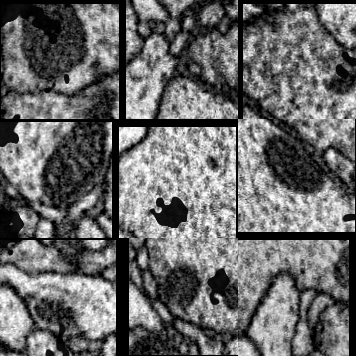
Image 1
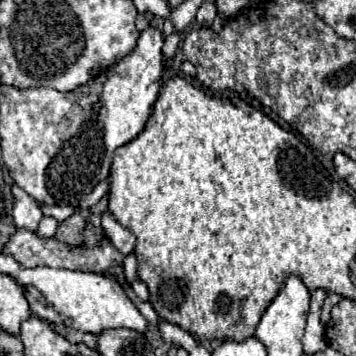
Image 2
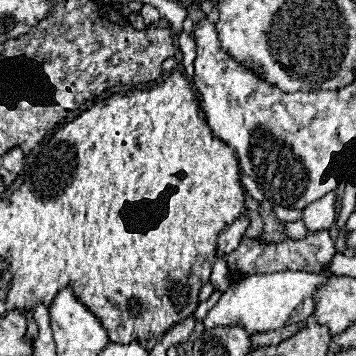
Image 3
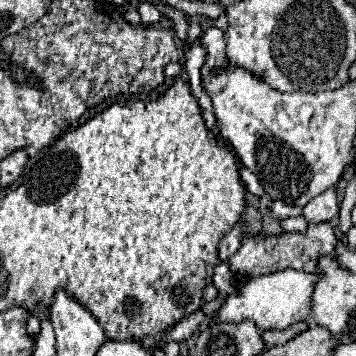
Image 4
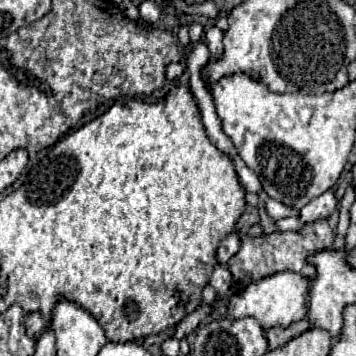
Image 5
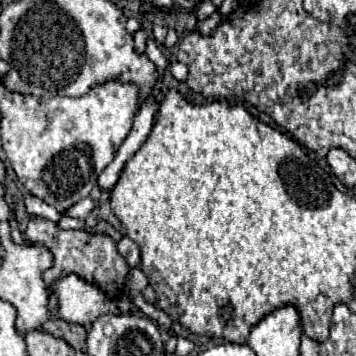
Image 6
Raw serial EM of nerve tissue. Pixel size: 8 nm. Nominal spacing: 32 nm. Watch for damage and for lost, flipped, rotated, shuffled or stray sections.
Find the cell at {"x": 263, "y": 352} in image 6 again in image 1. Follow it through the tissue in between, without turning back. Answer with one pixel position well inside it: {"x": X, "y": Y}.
{"x": 273, "y": 326}

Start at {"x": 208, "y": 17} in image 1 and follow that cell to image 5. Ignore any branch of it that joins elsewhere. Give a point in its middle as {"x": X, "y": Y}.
{"x": 148, "y": 12}

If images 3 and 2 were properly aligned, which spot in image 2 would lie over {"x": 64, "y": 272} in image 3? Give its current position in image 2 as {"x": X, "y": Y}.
{"x": 297, "y": 265}

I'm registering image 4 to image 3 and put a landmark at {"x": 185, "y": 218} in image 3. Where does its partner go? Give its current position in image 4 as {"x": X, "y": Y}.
{"x": 188, "y": 219}

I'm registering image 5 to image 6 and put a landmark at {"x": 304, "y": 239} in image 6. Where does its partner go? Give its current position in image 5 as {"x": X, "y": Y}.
{"x": 51, "y": 239}

